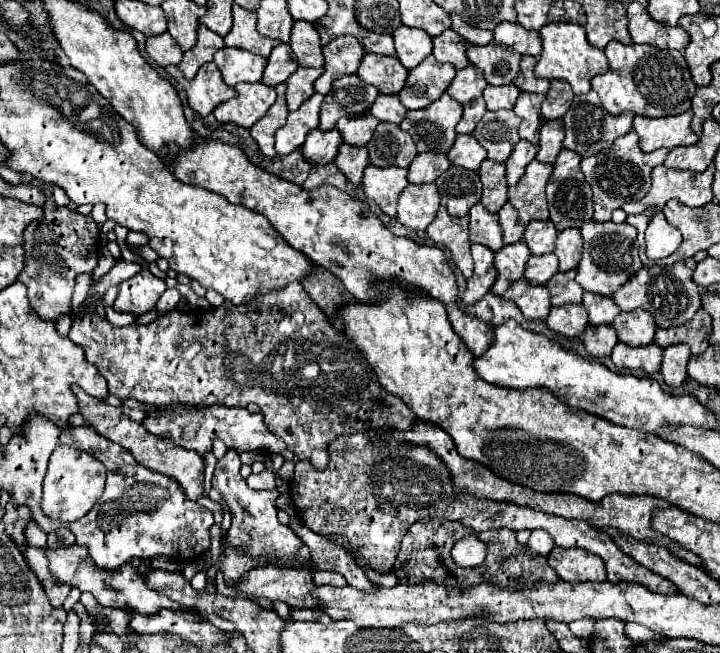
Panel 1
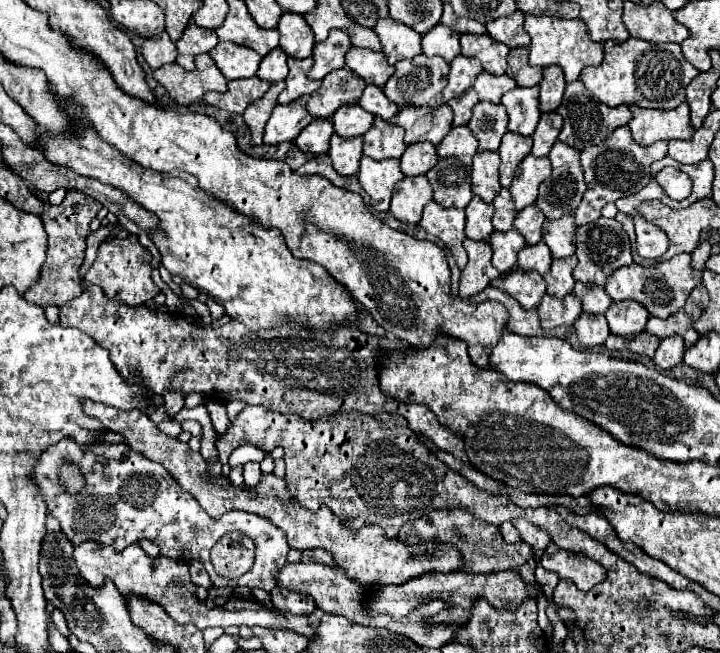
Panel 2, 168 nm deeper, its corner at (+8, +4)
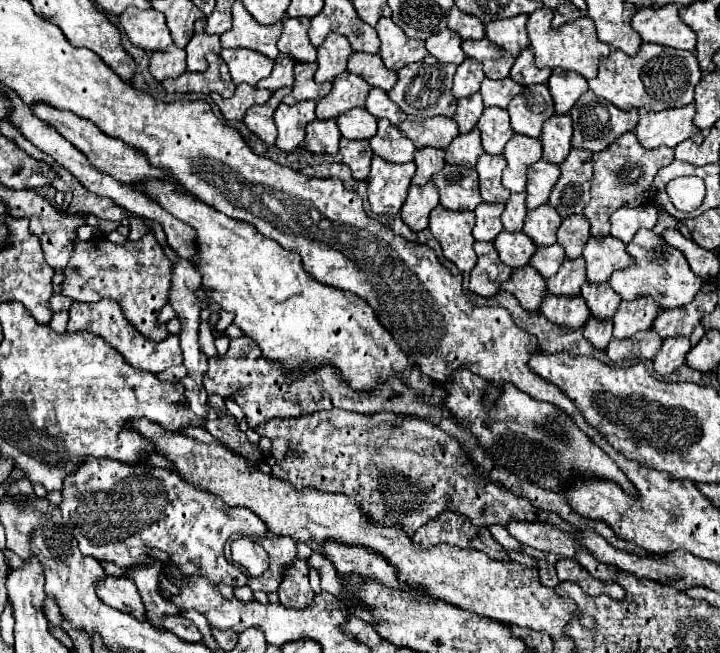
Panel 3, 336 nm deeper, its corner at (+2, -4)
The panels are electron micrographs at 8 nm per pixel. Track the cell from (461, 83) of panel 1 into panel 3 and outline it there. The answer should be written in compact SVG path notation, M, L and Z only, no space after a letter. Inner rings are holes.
M464 59L464 63L458 67L456 75L454 75L454 97L468 97L472 93L476 93L480 89L480 83L484 79L484 71L480 67L480 63L476 63L474 59Z

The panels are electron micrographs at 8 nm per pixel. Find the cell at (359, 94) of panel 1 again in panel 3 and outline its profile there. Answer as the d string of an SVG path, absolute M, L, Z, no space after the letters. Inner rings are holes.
M344 71L336 75L332 85L332 91L316 103L318 119L336 119L340 113L352 107L362 107L366 103L370 85L360 75Z

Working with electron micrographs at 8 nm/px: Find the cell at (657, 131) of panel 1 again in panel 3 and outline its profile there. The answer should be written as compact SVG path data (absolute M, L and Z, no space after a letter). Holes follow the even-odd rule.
M692 103L680 109L664 109L658 113L640 109L636 137L646 149L656 149L660 145L676 147L686 139L692 139L694 143L702 143L704 135L700 129L696 129L692 117L694 117Z

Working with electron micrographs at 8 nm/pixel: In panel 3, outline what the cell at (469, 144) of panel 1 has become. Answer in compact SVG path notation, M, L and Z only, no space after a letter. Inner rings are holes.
M472 129L466 135L458 135L444 151L446 151L446 163L476 167L478 157L484 153L480 145L480 131Z

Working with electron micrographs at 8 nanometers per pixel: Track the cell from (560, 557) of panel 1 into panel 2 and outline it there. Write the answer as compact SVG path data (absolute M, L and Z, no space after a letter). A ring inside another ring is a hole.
M554 543L540 553L540 565L546 571L554 571L560 579L570 579L580 591L592 589L606 577L606 569L600 563L582 553L560 549Z

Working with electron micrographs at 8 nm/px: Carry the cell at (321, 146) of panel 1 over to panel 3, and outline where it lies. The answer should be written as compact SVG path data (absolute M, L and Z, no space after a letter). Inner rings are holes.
M314 119L312 123L306 125L306 149L310 153L336 155L338 141L340 141L340 131L336 119L328 119L328 121Z

